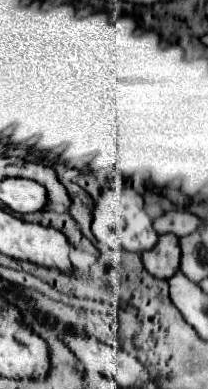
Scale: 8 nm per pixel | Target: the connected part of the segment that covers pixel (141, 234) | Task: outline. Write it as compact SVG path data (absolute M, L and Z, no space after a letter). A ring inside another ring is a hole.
M103 189L99 193L99 197L95 199L91 229L93 229L93 235L97 237L99 243L105 243L105 245L109 245L113 249L115 249L115 241L117 241L127 251L143 253L143 251L151 249L151 247L155 247L155 243L157 243L157 233L151 227L151 217L143 209L143 199L133 189L123 189L123 191ZM135 201L137 201L137 223L133 219L133 205L135 205Z

